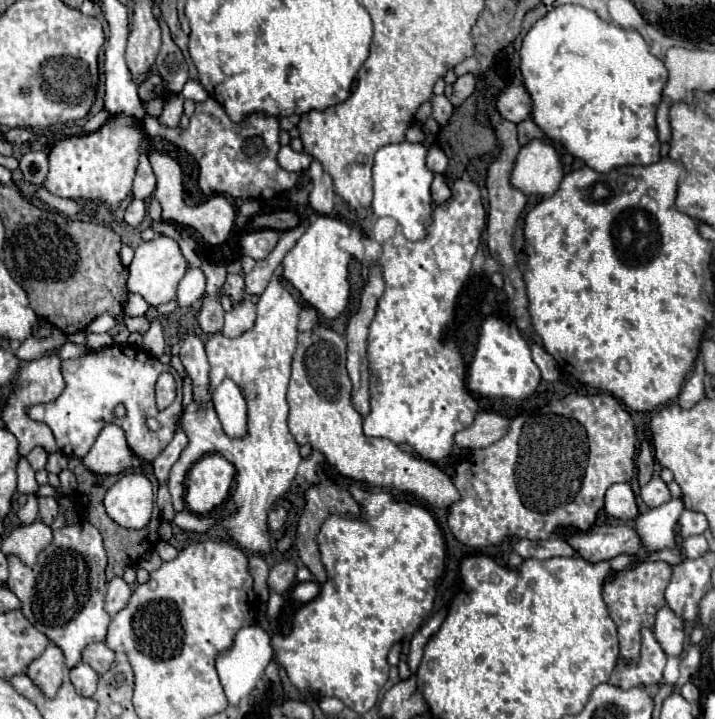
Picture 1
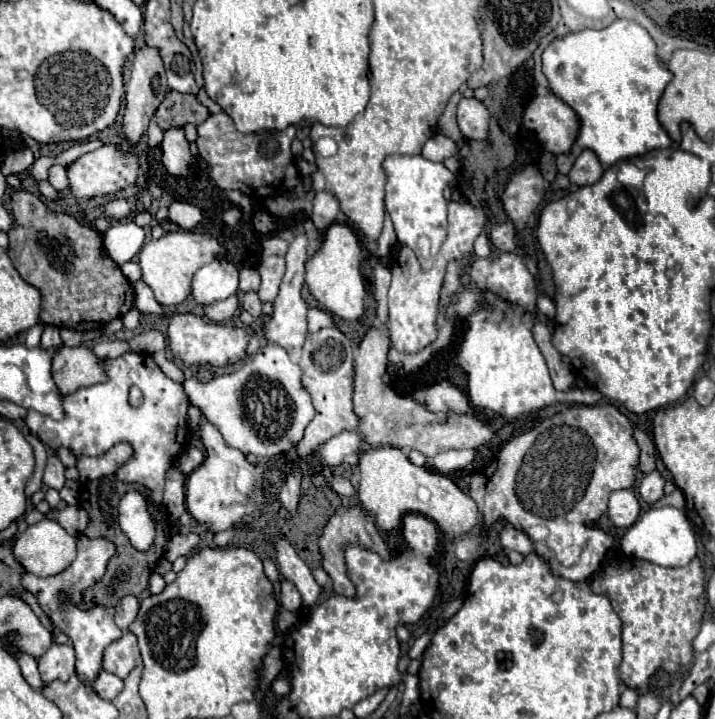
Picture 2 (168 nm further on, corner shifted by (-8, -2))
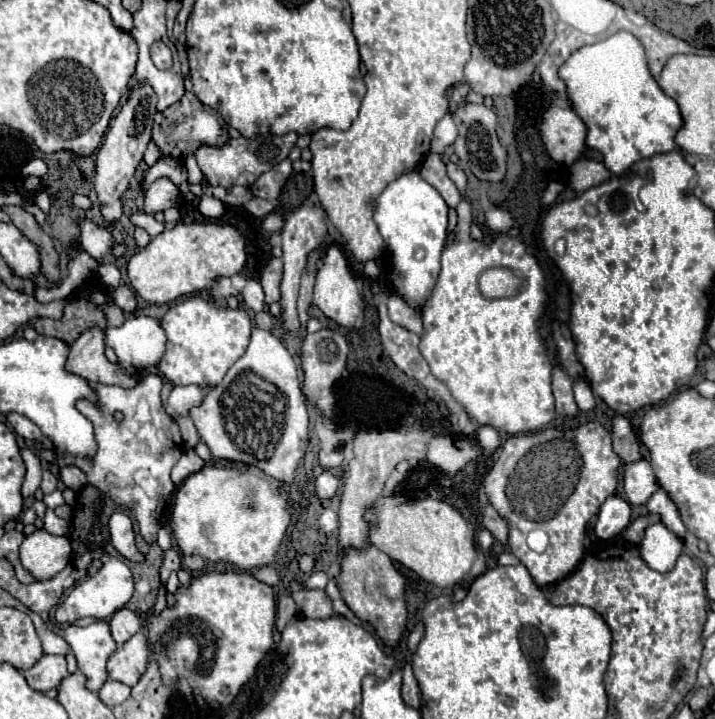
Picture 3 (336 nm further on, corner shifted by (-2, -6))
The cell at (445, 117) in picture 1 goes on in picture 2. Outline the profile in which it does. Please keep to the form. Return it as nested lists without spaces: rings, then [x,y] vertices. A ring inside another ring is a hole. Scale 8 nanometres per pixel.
[[[462,98],[458,102],[458,126],[460,132],[466,138],[476,138],[476,140],[484,140],[488,136],[488,120],[490,114],[486,110],[486,106],[476,100],[476,98]]]

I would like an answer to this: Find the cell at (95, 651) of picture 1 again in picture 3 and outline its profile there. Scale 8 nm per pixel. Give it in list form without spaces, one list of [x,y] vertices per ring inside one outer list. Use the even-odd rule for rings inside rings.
[[[144,630],[134,634],[126,644],[122,644],[108,660],[108,674],[126,686],[134,686],[150,662],[148,636]]]

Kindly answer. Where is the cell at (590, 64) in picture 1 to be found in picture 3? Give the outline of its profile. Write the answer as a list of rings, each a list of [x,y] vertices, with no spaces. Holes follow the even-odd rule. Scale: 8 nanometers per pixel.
[[[630,32],[576,50],[560,68],[560,78],[568,86],[574,112],[588,126],[586,146],[602,152],[612,174],[630,174],[636,162],[676,148],[674,136],[682,128],[678,104],[650,76],[644,48]]]

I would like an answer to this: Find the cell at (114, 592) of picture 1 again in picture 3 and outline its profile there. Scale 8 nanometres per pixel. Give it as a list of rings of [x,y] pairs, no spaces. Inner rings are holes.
[[[122,608],[122,610],[114,612],[114,616],[110,618],[112,638],[116,640],[116,644],[118,644],[118,646],[120,646],[120,644],[124,644],[126,640],[130,640],[130,636],[134,636],[140,628],[142,628],[140,618],[138,618],[134,612],[126,610],[126,608]]]

